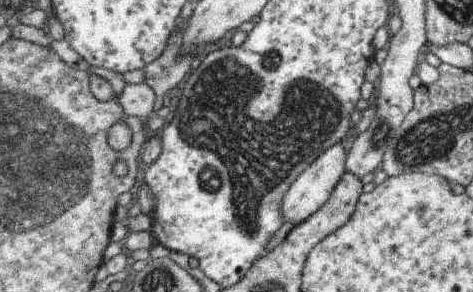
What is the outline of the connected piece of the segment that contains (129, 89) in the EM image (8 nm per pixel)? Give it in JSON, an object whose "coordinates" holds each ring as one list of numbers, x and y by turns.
{"coordinates":[[129,83,122,92,120,101,132,117,147,120,156,113,157,92,145,83]]}

